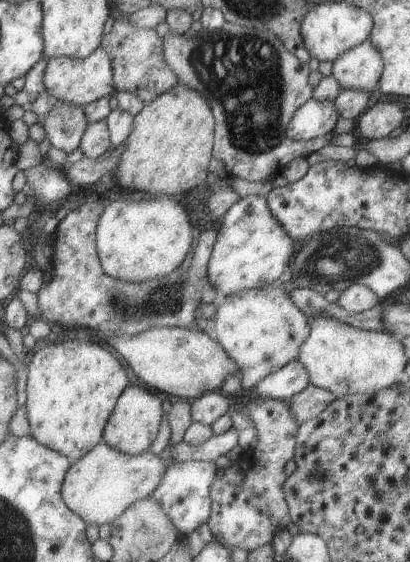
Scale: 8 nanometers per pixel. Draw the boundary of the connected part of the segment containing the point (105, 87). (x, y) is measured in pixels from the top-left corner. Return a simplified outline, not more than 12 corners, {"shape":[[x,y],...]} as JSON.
{"shape":[[110,58],[48,59],[49,99],[82,107],[116,91]]}

